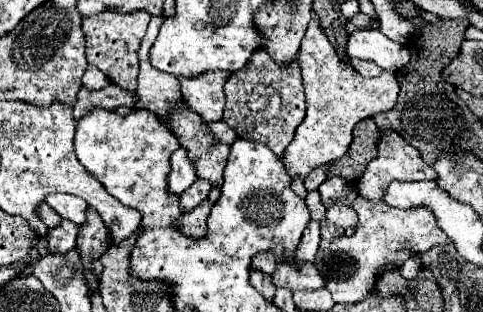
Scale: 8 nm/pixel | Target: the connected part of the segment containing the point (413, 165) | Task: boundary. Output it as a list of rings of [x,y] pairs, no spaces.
[[[382,128],[378,132],[376,148],[378,148],[378,156],[366,166],[366,172],[358,182],[360,196],[364,196],[368,200],[382,200],[384,188],[392,180],[434,180],[436,178],[436,172],[420,158],[418,150],[414,146],[410,146],[404,138],[400,138],[400,134],[394,132],[394,130]]]

